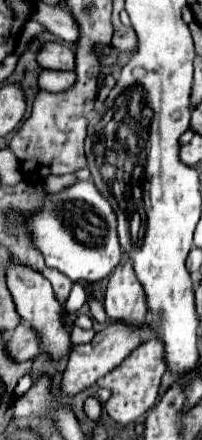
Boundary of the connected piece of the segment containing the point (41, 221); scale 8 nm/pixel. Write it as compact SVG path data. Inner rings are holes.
M91 179L75 181L59 193L49 193L25 217L27 235L43 255L45 265L61 271L71 281L101 281L119 265L121 247L117 239L117 215Z

